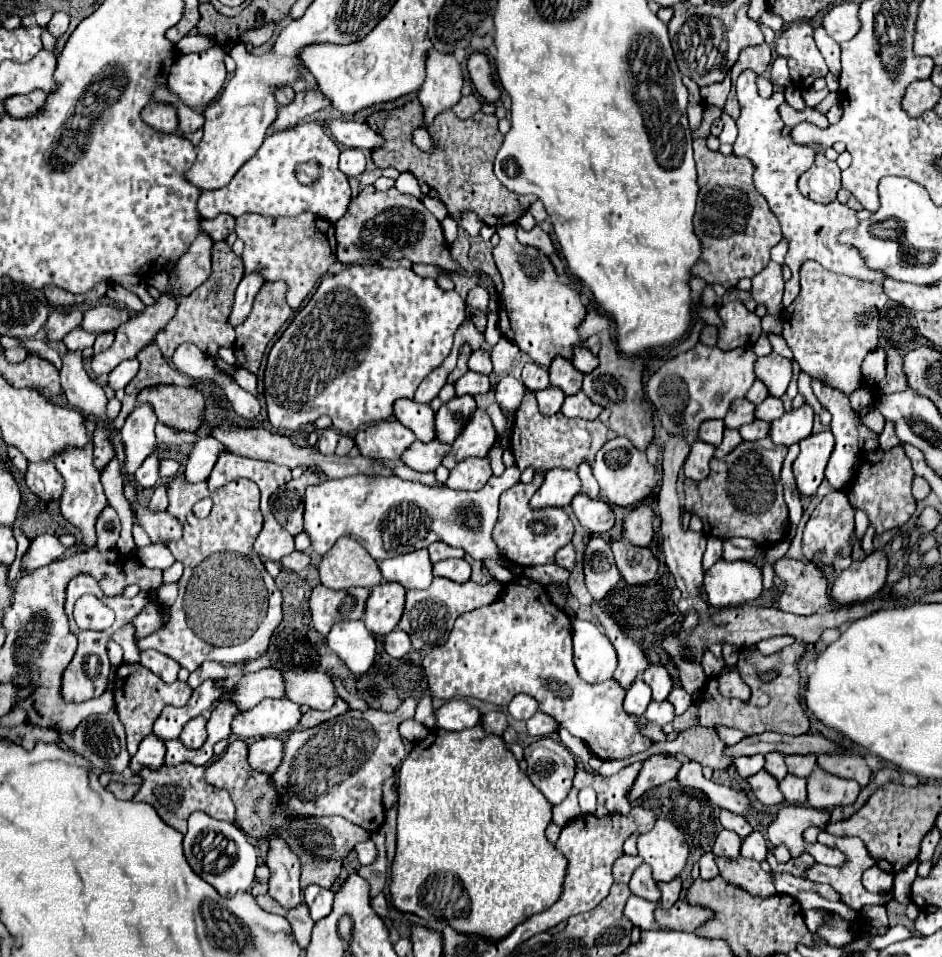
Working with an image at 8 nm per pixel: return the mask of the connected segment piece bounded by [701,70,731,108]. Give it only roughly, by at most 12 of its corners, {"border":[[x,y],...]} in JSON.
{"border":[[730,72],[723,82],[703,86],[701,98],[723,108],[731,90]]}

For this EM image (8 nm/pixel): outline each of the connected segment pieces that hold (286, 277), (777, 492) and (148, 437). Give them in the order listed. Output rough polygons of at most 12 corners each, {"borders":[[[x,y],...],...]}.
{"borders":[[[245,214],[245,272],[293,310],[337,262],[333,224]],[[741,442],[685,478],[705,536],[783,540],[787,448]],[[135,406],[125,420],[125,474],[133,476],[157,448],[153,408]]]}

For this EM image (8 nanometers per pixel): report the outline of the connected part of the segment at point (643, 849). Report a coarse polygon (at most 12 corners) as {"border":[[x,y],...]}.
{"border":[[657,820],[639,836],[655,882],[677,878],[689,856],[683,832]]}

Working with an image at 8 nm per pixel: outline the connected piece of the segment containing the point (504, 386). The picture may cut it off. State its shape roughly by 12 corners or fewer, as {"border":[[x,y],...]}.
{"border":[[513,376],[497,384],[497,404],[515,412],[527,388]]}

